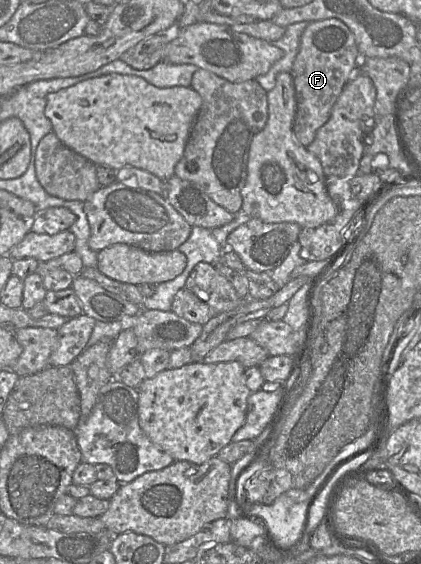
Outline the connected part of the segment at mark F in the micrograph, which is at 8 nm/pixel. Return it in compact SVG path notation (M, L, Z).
M330 18L310 22L303 31L300 47L290 71L296 94L296 116L293 136L304 147L309 146L316 132L328 121L332 108L343 88L358 71L360 53L354 35L342 21Z

